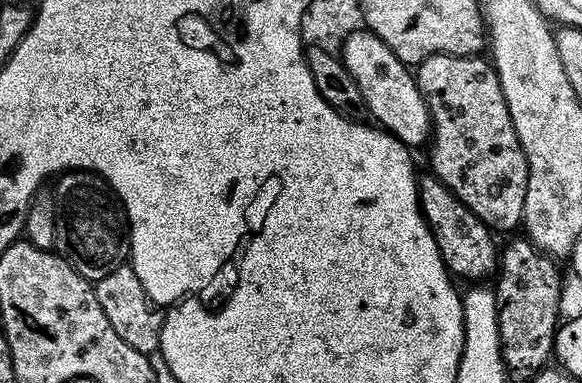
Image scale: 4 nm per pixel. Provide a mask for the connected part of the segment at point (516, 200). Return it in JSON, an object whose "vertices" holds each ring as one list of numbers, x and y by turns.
{"vertices":[[435,54,426,60,422,60,420,65,415,67,414,77,421,94,424,95,424,103,428,106,428,114,432,118,432,129,430,131,430,147,432,146,431,173,435,174,438,180,442,180,442,184,446,184,446,188,450,188,450,192,454,192,454,196,458,196,458,200,462,200,462,204,466,204,466,208,470,208,470,212,474,212,474,216,478,216,478,220,485,222,489,230,499,232,499,230,512,230,515,226,517,229,524,221,524,205,526,204,526,188,528,187,528,161,524,155,524,149,520,147,518,132,514,132,514,124,510,120,510,108,506,108,506,100,502,96,496,67,484,56]]}

